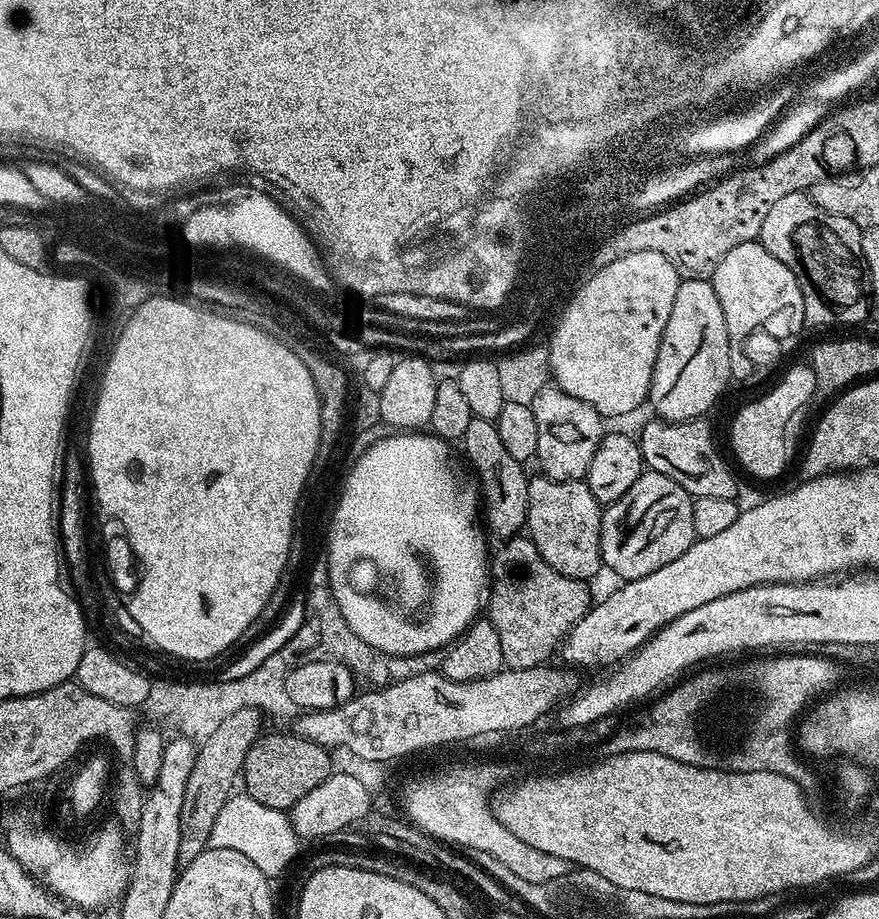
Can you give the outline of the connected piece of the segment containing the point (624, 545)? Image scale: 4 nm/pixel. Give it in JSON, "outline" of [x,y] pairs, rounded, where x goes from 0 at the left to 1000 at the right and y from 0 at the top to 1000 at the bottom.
{"outline":[[[741,511],[728,515],[726,524],[699,547],[686,554],[683,564],[683,608],[706,632],[725,631],[767,612],[794,584],[790,577],[788,541],[771,524]]]}

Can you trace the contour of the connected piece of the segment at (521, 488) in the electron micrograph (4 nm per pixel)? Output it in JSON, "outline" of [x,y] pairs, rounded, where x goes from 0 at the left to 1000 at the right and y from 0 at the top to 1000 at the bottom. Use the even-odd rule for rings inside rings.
{"outline":[[[538,456],[530,464],[530,472],[526,480],[528,496],[542,508],[546,517],[548,540],[548,561],[555,565],[554,578],[568,585],[581,585],[601,569],[601,524],[602,515],[596,515],[597,506],[593,502],[580,498],[563,460],[557,457]]]}

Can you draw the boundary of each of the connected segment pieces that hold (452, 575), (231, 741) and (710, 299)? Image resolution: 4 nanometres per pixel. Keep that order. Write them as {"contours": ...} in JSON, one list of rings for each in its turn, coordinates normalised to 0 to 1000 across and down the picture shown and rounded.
{"contours":[[[[441,472],[441,474],[436,479],[436,477],[429,478],[425,485],[421,485],[415,491],[412,498],[408,498],[406,506],[399,509],[392,520],[392,531],[385,535],[385,543],[381,545],[380,552],[377,554],[377,569],[375,573],[372,576],[371,582],[371,600],[373,603],[373,629],[372,639],[375,641],[377,652],[381,654],[383,662],[387,664],[387,669],[391,674],[398,686],[412,695],[420,703],[425,705],[429,709],[439,709],[443,714],[472,714],[473,711],[489,708],[491,706],[504,706],[506,703],[513,702],[515,697],[522,693],[523,689],[537,678],[538,675],[543,674],[545,664],[548,662],[548,654],[553,649],[553,641],[557,635],[557,601],[551,597],[551,583],[552,580],[548,578],[546,580],[546,575],[542,571],[542,561],[544,566],[544,544],[537,540],[531,540],[521,528],[514,527],[519,522],[519,518],[514,515],[514,505],[510,502],[510,487],[511,484],[506,480],[502,479],[499,474],[495,472],[486,472],[487,474],[478,474],[482,472]]],[[[264,770],[264,775],[259,775],[259,779],[250,779],[250,782],[241,788],[241,797],[235,801],[231,810],[226,811],[223,820],[223,827],[214,851],[212,851],[212,860],[207,867],[207,886],[205,887],[205,915],[203,916],[203,936],[206,941],[221,938],[221,934],[225,934],[225,929],[230,929],[232,924],[238,922],[240,904],[243,897],[253,882],[253,877],[257,876],[259,868],[267,859],[266,851],[272,848],[280,820],[283,818],[284,812],[295,802],[292,782],[289,782],[283,775],[275,775],[271,770]]],[[[775,304],[771,320],[767,320],[767,337],[762,337],[762,350],[749,376],[749,390],[742,404],[742,415],[736,439],[747,454],[757,459],[776,461],[779,457],[800,454],[815,440],[815,434],[827,424],[833,413],[833,382],[826,363],[826,346],[821,346],[821,333],[817,333],[817,320],[812,320],[809,305]]]]}

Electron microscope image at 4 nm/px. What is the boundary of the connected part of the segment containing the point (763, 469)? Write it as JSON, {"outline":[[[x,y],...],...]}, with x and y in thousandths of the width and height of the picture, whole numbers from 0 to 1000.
{"outline":[[[918,395],[906,396],[870,431],[856,435],[842,444],[833,457],[833,492],[856,518],[878,522],[892,514],[896,505],[896,465],[906,452],[928,431],[931,407]]]}

